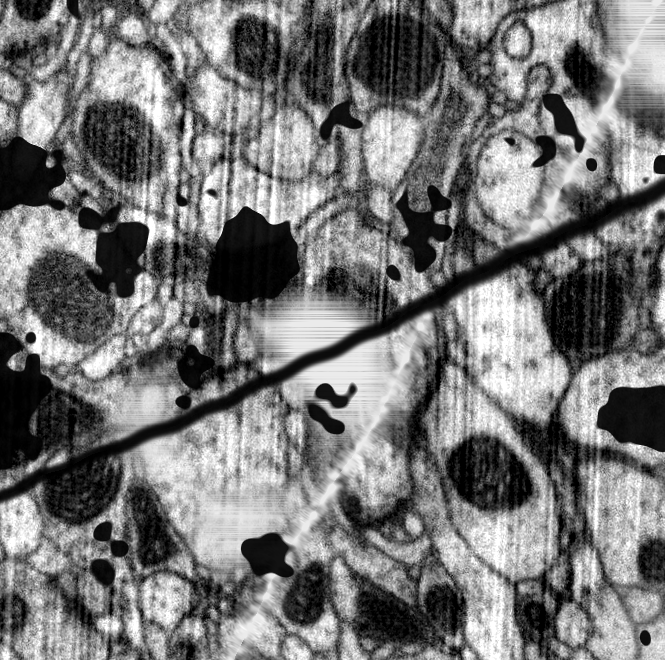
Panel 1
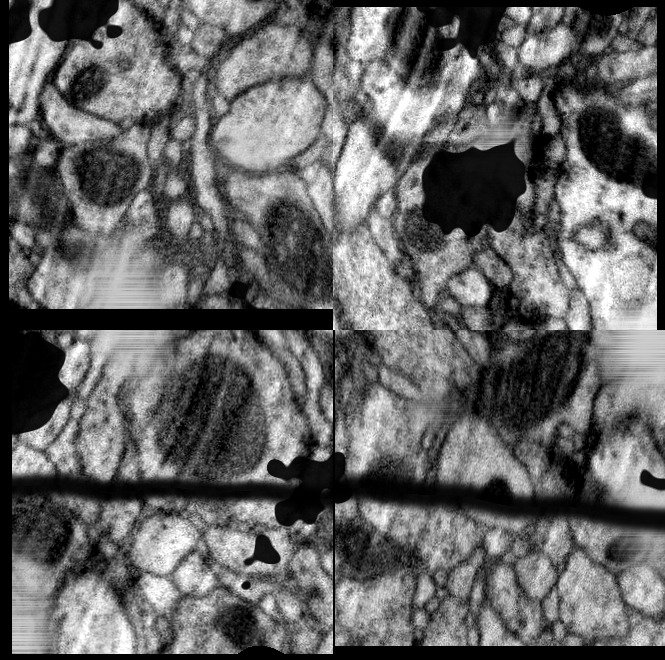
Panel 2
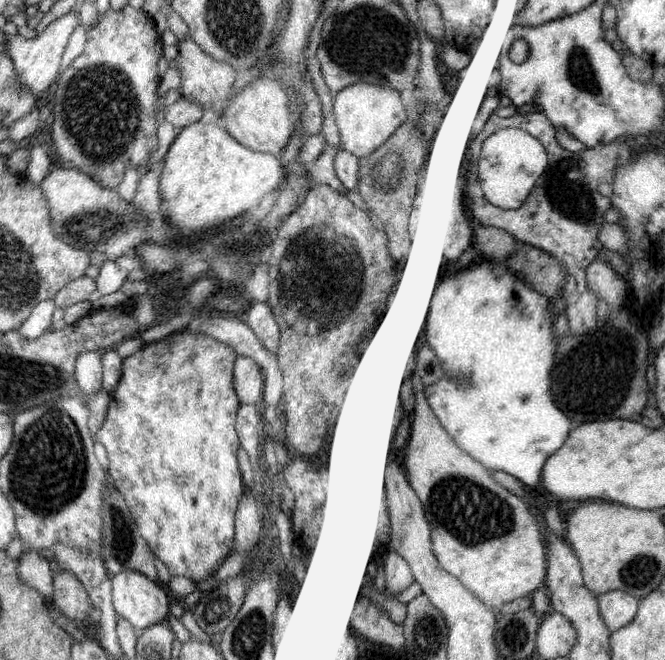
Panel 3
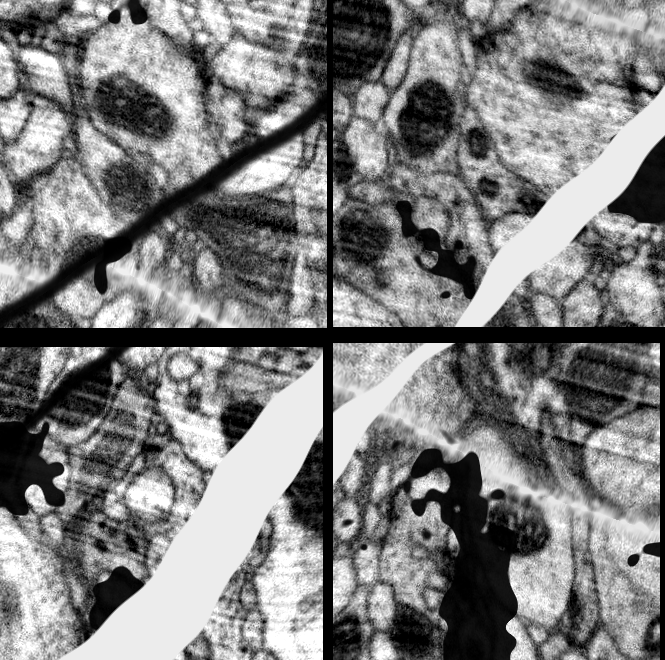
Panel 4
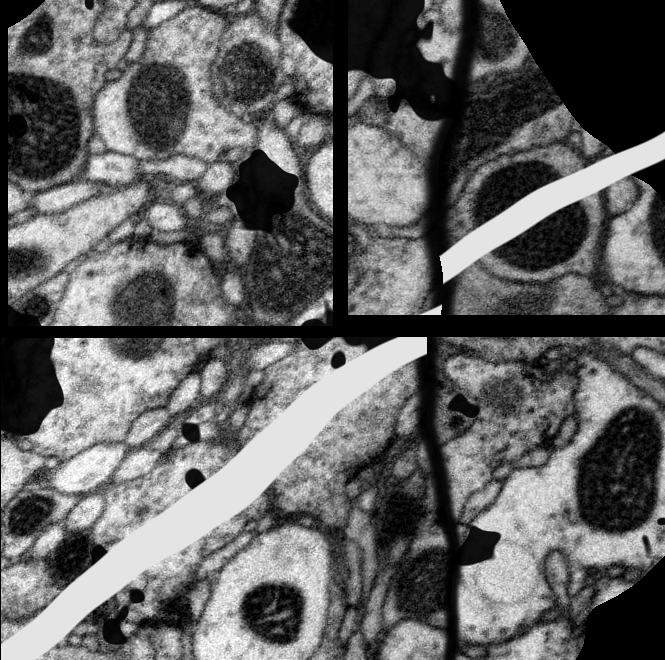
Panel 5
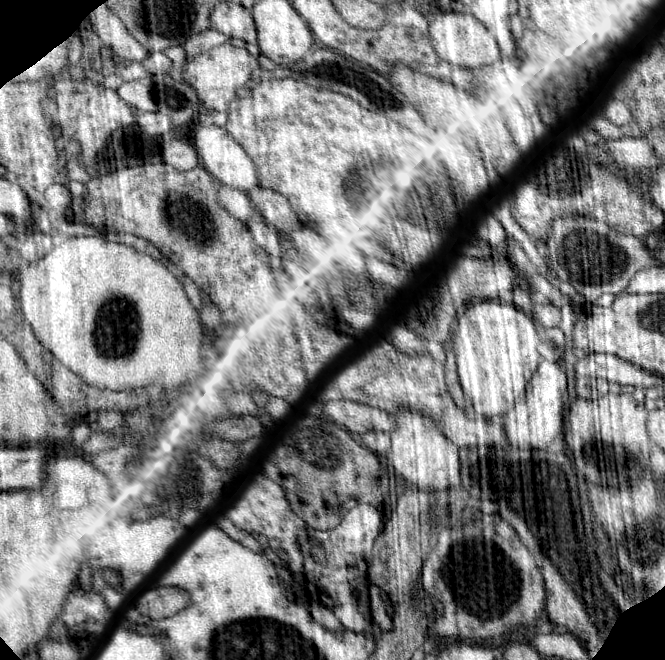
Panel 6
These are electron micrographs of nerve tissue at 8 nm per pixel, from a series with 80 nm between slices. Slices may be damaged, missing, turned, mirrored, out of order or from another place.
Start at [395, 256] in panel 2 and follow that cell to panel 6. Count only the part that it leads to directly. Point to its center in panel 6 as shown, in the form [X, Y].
[354, 417]

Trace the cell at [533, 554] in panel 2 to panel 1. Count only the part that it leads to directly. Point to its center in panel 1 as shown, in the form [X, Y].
[572, 625]

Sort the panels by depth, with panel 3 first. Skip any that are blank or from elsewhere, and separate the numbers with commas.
3, 1, 4, 5, 6, 2

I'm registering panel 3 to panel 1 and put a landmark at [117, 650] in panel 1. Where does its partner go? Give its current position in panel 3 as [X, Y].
[87, 639]

